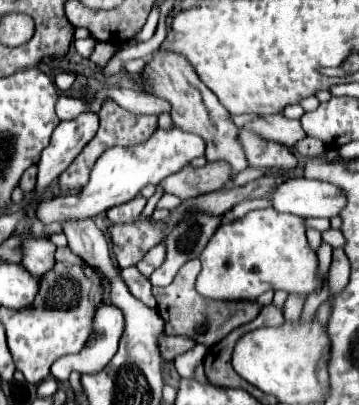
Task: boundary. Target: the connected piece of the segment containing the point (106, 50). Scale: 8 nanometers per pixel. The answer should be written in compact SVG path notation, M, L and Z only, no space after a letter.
M98 41L94 53L90 55L90 61L94 61L94 63L100 65L100 67L104 67L104 65L114 57L116 51L118 51L116 45L112 45L112 43L100 43L100 41Z

